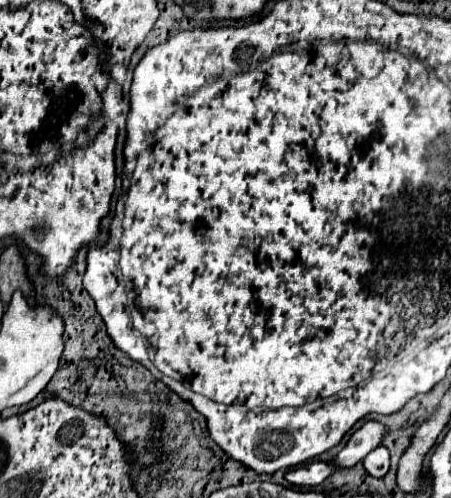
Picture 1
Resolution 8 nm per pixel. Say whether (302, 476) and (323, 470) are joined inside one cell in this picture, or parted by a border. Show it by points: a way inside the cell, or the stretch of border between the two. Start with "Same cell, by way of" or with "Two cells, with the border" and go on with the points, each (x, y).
Same cell, by way of (314, 476)

